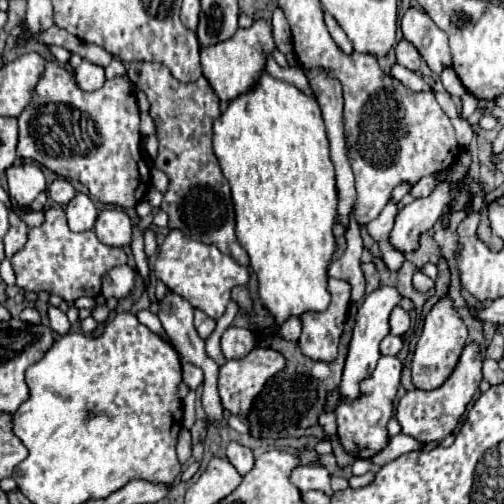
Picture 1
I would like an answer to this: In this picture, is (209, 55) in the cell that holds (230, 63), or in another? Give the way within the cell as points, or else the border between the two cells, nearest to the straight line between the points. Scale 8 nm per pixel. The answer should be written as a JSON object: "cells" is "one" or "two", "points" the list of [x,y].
{"cells":"one","points":[[219,57]]}

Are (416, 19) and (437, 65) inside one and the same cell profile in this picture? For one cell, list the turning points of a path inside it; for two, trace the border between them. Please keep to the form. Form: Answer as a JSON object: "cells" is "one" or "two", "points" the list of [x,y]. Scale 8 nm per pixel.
{"cells":"one","points":[[420,45]]}

